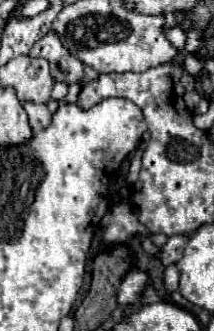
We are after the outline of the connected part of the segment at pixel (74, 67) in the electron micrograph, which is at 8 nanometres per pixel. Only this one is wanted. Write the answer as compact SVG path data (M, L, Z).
M48 32L44 38L40 38L32 50L30 50L32 58L46 58L50 64L50 72L52 78L56 82L64 82L64 84L74 84L82 78L82 70L84 64L74 58L60 42L60 38L54 32Z

